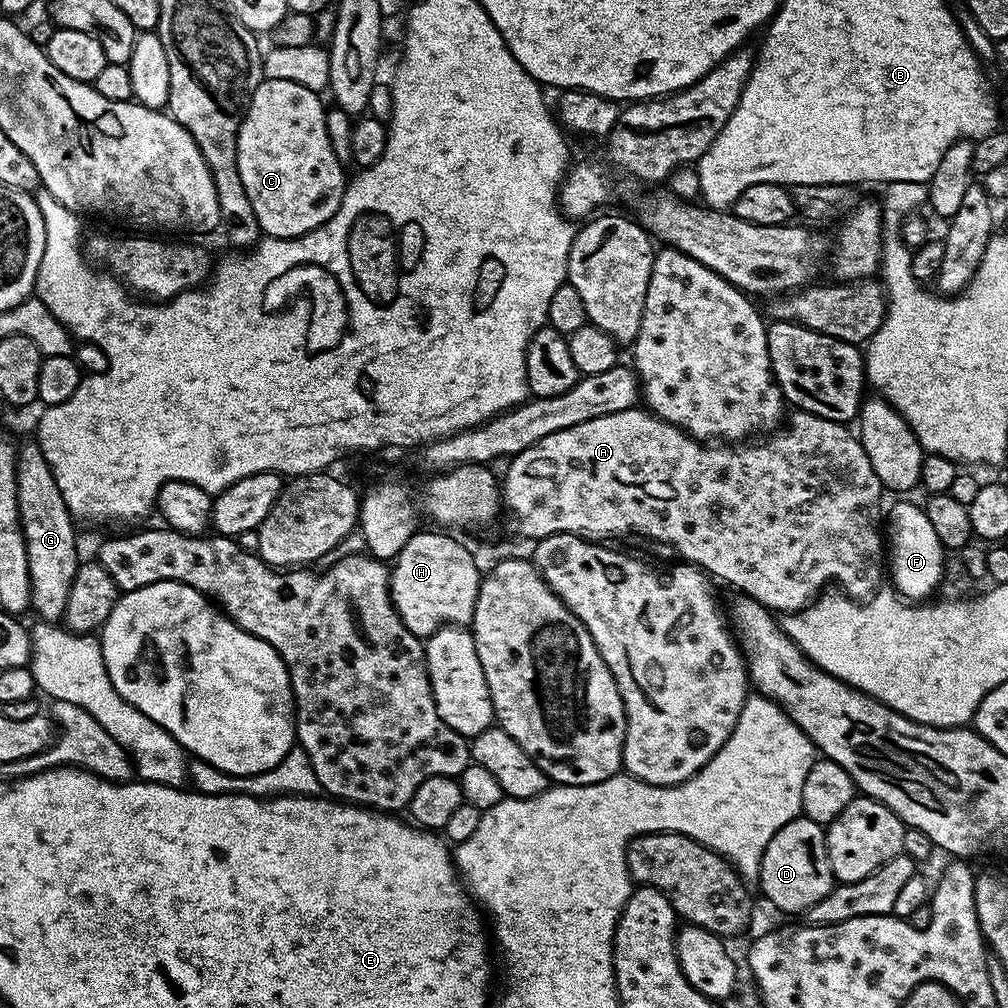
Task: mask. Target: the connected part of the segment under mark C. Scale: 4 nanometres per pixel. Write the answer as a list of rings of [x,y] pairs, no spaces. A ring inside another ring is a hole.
[[[284,80],[260,81],[259,86],[254,90],[254,94],[248,100],[248,106],[244,110],[244,120],[240,123],[238,130],[238,174],[242,174],[242,186],[246,186],[246,195],[250,198],[250,206],[254,206],[254,214],[260,223],[260,231],[264,236],[277,236],[283,240],[290,240],[293,236],[301,236],[326,222],[338,210],[338,206],[344,197],[344,185],[346,175],[344,176],[345,165],[334,154],[330,146],[330,138],[326,134],[326,104],[320,101],[321,97],[317,93],[307,89],[306,86],[299,85],[298,82]]]

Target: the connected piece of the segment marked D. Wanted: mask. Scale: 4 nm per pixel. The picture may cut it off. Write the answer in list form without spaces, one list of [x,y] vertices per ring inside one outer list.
[[[802,814],[786,822],[786,826],[782,826],[782,830],[770,838],[770,846],[766,846],[766,854],[762,854],[758,887],[764,891],[765,898],[780,912],[804,914],[822,902],[833,886],[825,829],[818,822],[807,820]]]

